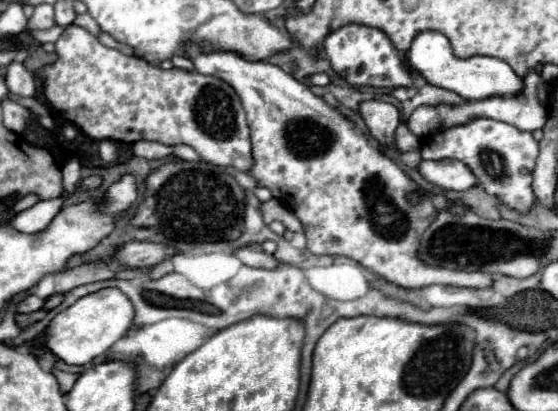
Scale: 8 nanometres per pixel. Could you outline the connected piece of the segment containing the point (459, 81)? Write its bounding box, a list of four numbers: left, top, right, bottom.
[409,31,523,101]

